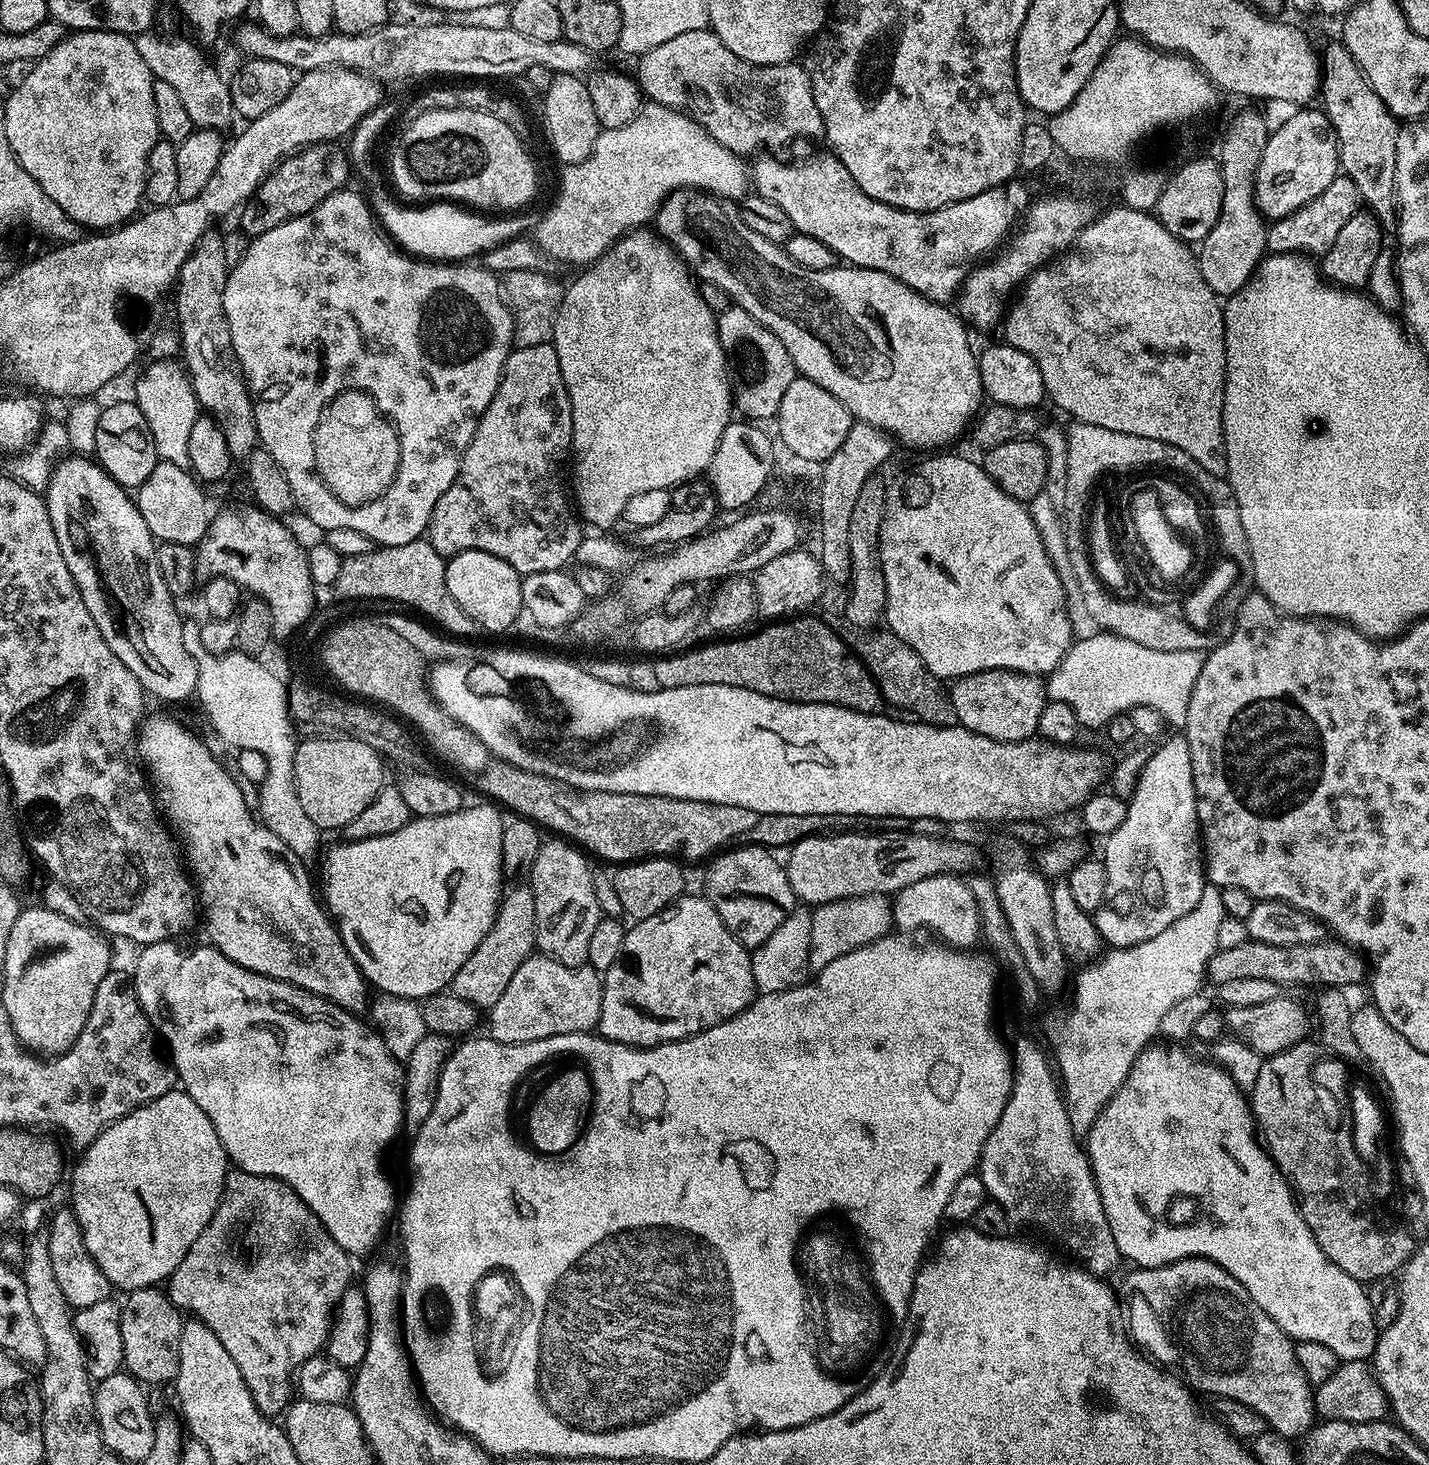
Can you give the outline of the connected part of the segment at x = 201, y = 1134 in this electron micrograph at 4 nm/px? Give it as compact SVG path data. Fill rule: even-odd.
M173 1090L162 1094L162 1098L154 1098L154 1102L143 1104L141 1108L136 1108L122 1119L113 1122L106 1130L102 1130L102 1134L98 1134L98 1138L94 1138L94 1142L90 1142L87 1148L79 1153L79 1156L80 1161L77 1162L76 1169L72 1172L70 1207L72 1213L78 1218L78 1226L82 1228L82 1242L86 1242L86 1250L90 1254L90 1258L94 1258L98 1270L102 1270L102 1274L106 1274L113 1289L124 1288L123 1291L129 1293L139 1288L163 1285L178 1266L178 1262L182 1262L182 1258L186 1258L186 1250L190 1250L190 1246L194 1246L194 1238L198 1238L198 1234L202 1234L202 1230L206 1230L206 1222L210 1222L210 1218L222 1198L224 1179L230 1171L230 1161L214 1130L214 1122L210 1122L210 1118L206 1118L202 1106L198 1106L198 1102L194 1102L194 1098L190 1098L187 1092Z

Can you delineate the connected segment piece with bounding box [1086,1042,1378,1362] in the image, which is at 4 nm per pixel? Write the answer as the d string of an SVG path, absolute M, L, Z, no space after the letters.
M1172 1042L1159 1043L1153 1043L1145 1048L1134 1061L1126 1082L1114 1094L1112 1101L1098 1114L1094 1126L1086 1137L1088 1161L1092 1163L1092 1173L1096 1179L1098 1194L1102 1198L1102 1210L1106 1210L1106 1222L1110 1222L1110 1234L1114 1234L1114 1242L1118 1242L1121 1257L1127 1263L1129 1260L1129 1265L1138 1268L1161 1268L1163 1264L1173 1264L1175 1260L1193 1258L1214 1262L1226 1269L1234 1278L1238 1278L1238 1282L1246 1286L1250 1298L1258 1302L1258 1306L1262 1306L1262 1310L1266 1310L1266 1314L1270 1314L1270 1318L1274 1318L1277 1326L1287 1336L1292 1337L1293 1341L1322 1342L1322 1346L1330 1346L1330 1350L1334 1350L1334 1354L1341 1362L1368 1360L1376 1350L1378 1329L1374 1322L1374 1314L1370 1310L1365 1285L1359 1280L1350 1278L1346 1270L1338 1270L1338 1266L1334 1266L1334 1262L1330 1262L1330 1258L1322 1254L1314 1234L1310 1234L1310 1226L1306 1226L1302 1218L1297 1197L1258 1139L1249 1097L1241 1091L1241 1088L1235 1084L1234 1078L1220 1064L1192 1060L1191 1054L1184 1049L1184 1046L1177 1046Z

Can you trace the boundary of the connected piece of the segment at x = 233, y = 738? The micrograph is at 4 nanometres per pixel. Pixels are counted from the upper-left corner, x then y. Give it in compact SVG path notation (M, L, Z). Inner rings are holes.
M185 623L182 642L186 646L186 654L194 658L195 699L200 699L200 708L208 715L213 730L226 743L233 744L233 749L258 750L258 754L262 754L266 771L264 780L258 786L260 823L265 824L294 855L307 858L316 851L319 853L322 830L314 826L306 810L302 810L302 801L298 798L294 782L298 736L295 736L297 733L294 731L293 722L288 717L288 690L285 681L280 681L269 665L259 664L245 652L233 650L223 652L221 656L210 654L202 647L199 623Z

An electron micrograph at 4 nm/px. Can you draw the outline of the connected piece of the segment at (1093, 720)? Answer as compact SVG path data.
M1100 632L1073 643L1063 662L1047 675L1045 693L1049 699L1070 706L1085 729L1103 729L1114 717L1144 705L1158 711L1167 725L1178 730L1186 722L1190 694L1201 674L1204 657L1205 653L1194 650L1153 650L1120 635Z

